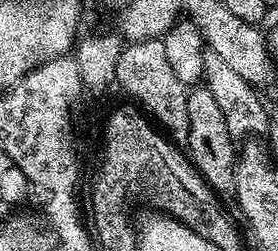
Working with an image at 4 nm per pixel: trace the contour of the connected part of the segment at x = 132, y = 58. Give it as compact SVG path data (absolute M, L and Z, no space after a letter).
M148 39L147 41L122 46L115 83L118 88L121 86L134 99L130 100L150 120L160 124L165 135L173 143L185 144L189 133L189 126L187 125L189 91L187 85L183 81L179 81L179 77L175 77L175 73L171 70L171 65L167 61L165 44L161 39Z

